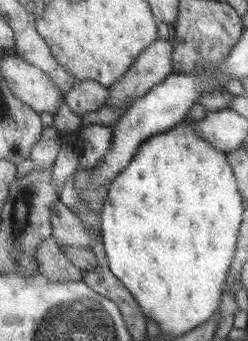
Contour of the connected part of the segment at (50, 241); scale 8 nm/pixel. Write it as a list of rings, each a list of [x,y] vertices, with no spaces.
[[[52,236],[37,246],[36,261],[39,274],[45,276],[49,282],[68,283],[81,280],[81,270],[65,257],[61,245]]]

